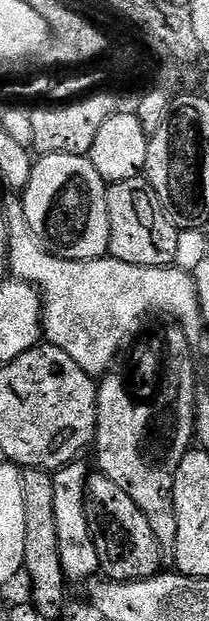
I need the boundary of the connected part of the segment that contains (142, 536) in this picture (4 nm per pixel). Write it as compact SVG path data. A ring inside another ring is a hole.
M99 471L90 472L85 488L87 523L99 551L100 572L110 581L146 581L162 572L163 546L155 539L155 531L147 523L147 515L135 507L131 495L124 493Z

